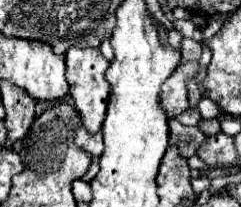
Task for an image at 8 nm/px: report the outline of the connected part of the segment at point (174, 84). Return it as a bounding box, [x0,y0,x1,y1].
[160,63,198,119]

